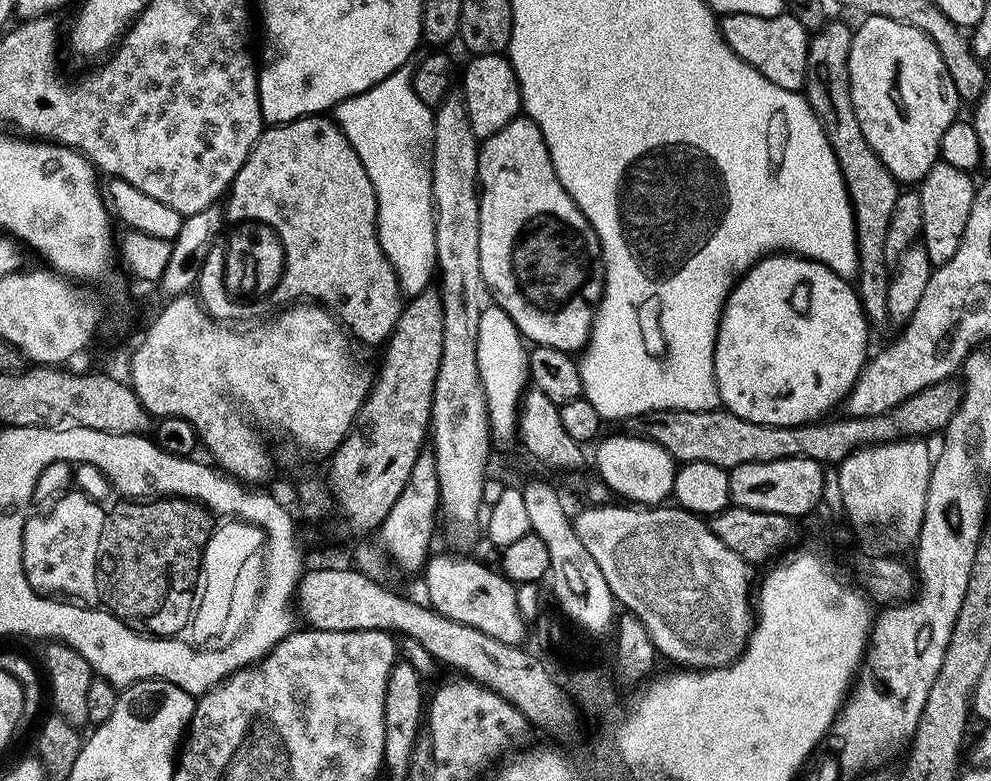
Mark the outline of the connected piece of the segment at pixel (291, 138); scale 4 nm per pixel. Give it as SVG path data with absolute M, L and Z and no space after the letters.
M331 115L303 116L289 124L265 127L246 162L232 179L227 200L229 221L268 224L276 231L284 247L284 273L274 293L280 306L293 302L323 304L357 341L380 345L387 341L400 317L400 283L378 238L378 202L370 174L366 174L366 166L362 166L362 158L358 158L354 146L350 146L343 127Z

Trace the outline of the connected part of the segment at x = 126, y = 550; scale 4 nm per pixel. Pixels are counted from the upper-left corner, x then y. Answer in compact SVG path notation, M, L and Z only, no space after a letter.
M162 496L159 498L124 498L119 501L105 515L102 534L98 537L98 562L96 563L96 577L98 578L98 592L104 592L104 600L124 616L129 624L135 624L137 627L148 628L149 631L173 632L177 626L181 625L188 614L189 600L188 593L191 589L193 580L195 580L197 560L199 559L200 549L204 544L204 536L208 536L208 509L196 500L187 500L184 496Z

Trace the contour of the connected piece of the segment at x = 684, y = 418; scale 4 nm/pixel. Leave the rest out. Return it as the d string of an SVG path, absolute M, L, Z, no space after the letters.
M957 377L923 388L889 412L874 416L841 416L838 420L800 424L798 427L770 427L739 418L725 408L710 411L658 411L629 419L629 431L662 445L679 463L712 462L731 470L740 464L774 461L800 456L818 463L839 464L859 447L892 443L896 439L924 438L944 430L960 409L965 385Z

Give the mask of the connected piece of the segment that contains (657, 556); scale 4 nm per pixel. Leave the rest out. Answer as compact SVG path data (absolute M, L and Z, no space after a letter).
M609 502L599 506L584 506L584 509L582 509L577 516L574 516L576 536L582 542L582 546L586 546L586 554L590 554L590 558L594 558L594 562L598 562L598 570L602 570L602 578L606 578L606 586L612 591L613 601L615 601L617 605L624 604L620 606L623 606L625 609L627 609L627 611L630 611L634 613L634 615L638 616L642 622L642 625L644 625L646 630L649 632L649 636L652 639L653 646L656 648L657 653L659 653L663 659L665 656L666 659L673 660L673 662L676 663L673 665L679 666L684 670L703 670L706 668L720 668L724 664L732 663L732 661L735 660L741 652L743 652L744 645L747 644L748 636L754 627L754 604L750 599L750 592L748 596L748 587L750 587L752 584L752 576L750 573L748 573L748 571L750 571L748 561L742 559L738 554L734 554L734 550L730 550L730 546L725 546L725 544L723 544L721 540L718 539L714 533L712 533L711 527L705 519L694 515L693 512L687 512L685 508L681 508L679 506L671 506L672 508L668 508L669 506L625 506L623 503L620 503L621 505L616 503L620 502Z

